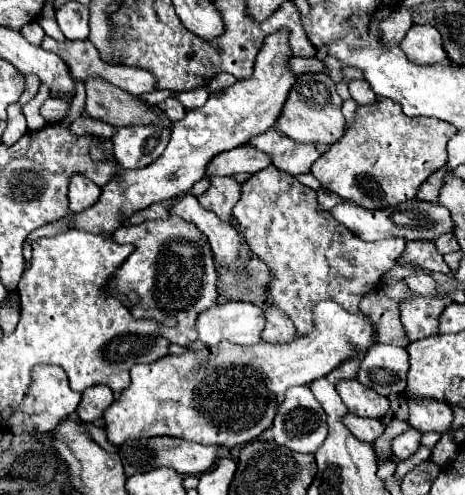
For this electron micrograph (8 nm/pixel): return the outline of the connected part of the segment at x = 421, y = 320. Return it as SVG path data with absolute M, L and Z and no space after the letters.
M415 297L401 303L401 323L411 341L435 335L439 331L439 317L445 309L445 299L431 297Z

